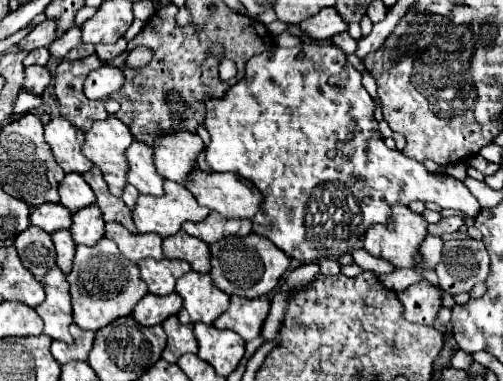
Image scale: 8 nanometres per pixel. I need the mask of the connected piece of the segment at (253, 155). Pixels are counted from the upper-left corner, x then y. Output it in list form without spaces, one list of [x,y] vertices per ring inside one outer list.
[[[302,43],[298,47],[286,49],[286,47],[274,47],[262,55],[254,55],[254,59],[250,59],[250,63],[246,63],[246,75],[244,79],[240,79],[234,87],[230,87],[224,95],[224,99],[210,99],[206,103],[206,119],[204,119],[204,127],[210,133],[210,143],[206,147],[206,163],[210,165],[210,169],[224,169],[224,171],[232,171],[242,175],[244,179],[252,181],[264,201],[262,201],[262,209],[254,215],[252,219],[252,231],[270,239],[278,249],[282,249],[288,257],[298,259],[302,263],[314,263],[318,259],[338,259],[344,253],[352,253],[356,249],[362,247],[362,235],[366,233],[366,229],[374,223],[390,223],[390,205],[394,203],[412,203],[412,201],[432,201],[436,203],[440,209],[456,209],[462,211],[464,217],[474,219],[480,211],[478,199],[466,189],[466,185],[454,177],[440,177],[436,173],[426,171],[426,167],[410,157],[406,157],[402,151],[396,149],[388,149],[382,141],[382,135],[378,131],[378,121],[374,119],[374,101],[368,95],[368,91],[362,87],[360,81],[360,73],[356,71],[356,67],[352,67],[346,61],[346,55],[342,49],[338,47],[318,47],[312,43]]]

